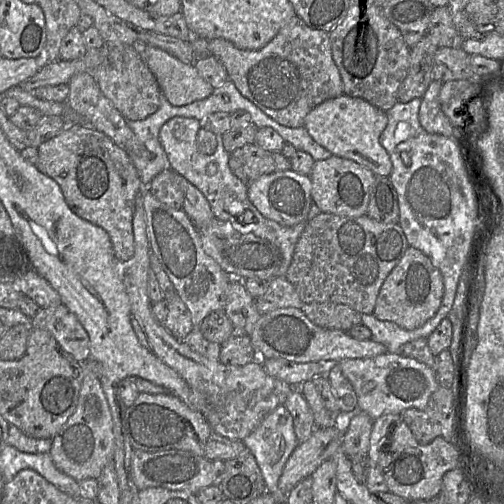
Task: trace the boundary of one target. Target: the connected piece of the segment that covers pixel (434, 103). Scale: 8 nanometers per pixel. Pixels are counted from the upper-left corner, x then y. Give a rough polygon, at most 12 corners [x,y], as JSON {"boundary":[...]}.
{"boundary":[[433,80],[418,118],[430,134],[452,137],[456,129],[441,109],[444,82]]}

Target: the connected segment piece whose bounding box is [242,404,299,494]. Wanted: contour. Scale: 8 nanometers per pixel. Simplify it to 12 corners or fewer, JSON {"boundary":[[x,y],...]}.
{"boundary":[[285,405],[242,442],[274,494],[299,445]]}

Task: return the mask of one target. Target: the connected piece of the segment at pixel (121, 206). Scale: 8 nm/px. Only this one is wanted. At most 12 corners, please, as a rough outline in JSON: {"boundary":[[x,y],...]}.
{"boundary":[[88,125],[38,147],[77,216],[135,252],[145,189],[129,153]]}

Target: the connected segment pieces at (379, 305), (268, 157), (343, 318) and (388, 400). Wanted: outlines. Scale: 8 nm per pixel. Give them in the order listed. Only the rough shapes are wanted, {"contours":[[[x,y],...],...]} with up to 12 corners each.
{"contours":[[[410,246],[373,316],[414,330],[437,313],[444,281]],[[256,143],[230,153],[229,167],[246,185],[292,170],[282,153]],[[306,303],[302,311],[325,329],[348,333],[361,314],[343,304]],[[396,353],[339,364],[373,421],[423,409],[430,367]]]}

